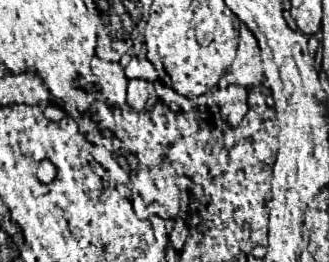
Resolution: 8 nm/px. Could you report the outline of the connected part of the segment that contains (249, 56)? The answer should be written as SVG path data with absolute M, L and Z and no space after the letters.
M245 27L239 29L239 47L237 47L237 57L235 61L227 67L223 79L219 85L225 83L235 83L239 87L255 87L263 79L263 69L259 63L259 47L257 39L253 37L251 31Z

